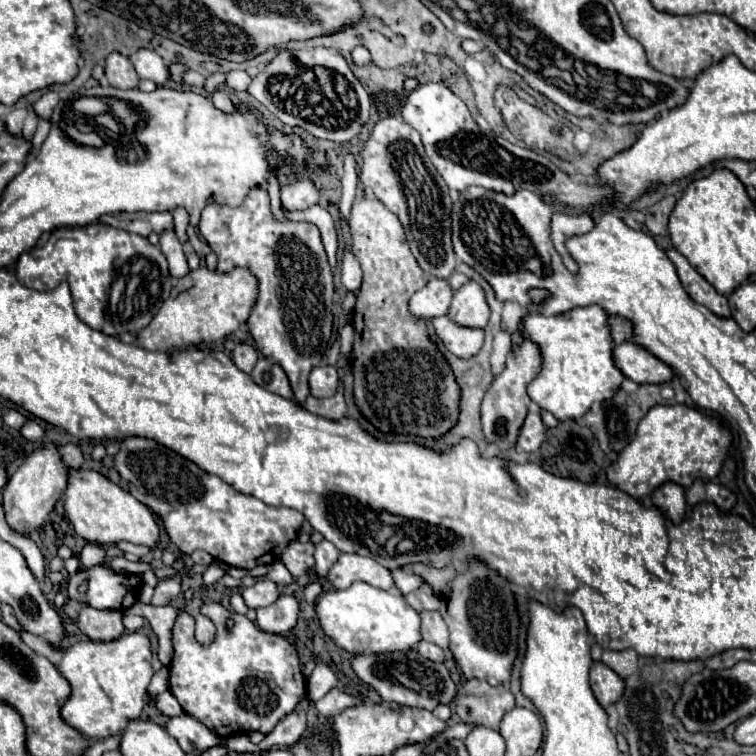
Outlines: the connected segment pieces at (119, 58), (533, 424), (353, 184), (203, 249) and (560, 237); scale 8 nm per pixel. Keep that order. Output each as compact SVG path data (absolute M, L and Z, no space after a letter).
M119 52L109 54L107 64L105 64L105 76L111 86L121 88L121 90L137 88L137 84L139 84L139 76L137 76L133 64L129 62L127 56L123 56Z
M529 412L519 430L515 450L517 452L535 452L535 450L539 450L543 440L545 440L545 424L543 424L539 412Z
M349 154L345 160L345 174L343 174L343 198L341 198L341 216L349 216L351 204L357 194L357 172L355 172L355 154Z
M193 232L193 234L189 234L189 242L193 244L193 248L195 248L195 252L197 252L197 256L199 256L201 260L211 252L211 250L209 250L209 246L207 246L207 244L205 244L205 242L195 234L195 232Z
M581 212L579 216L567 216L567 214L555 214L553 216L553 222L551 222L551 238L553 238L555 248L563 256L565 266L571 272L577 272L577 264L573 262L573 258L565 250L565 240L571 238L571 236L589 232L593 227L593 220L591 220L591 216L587 212Z

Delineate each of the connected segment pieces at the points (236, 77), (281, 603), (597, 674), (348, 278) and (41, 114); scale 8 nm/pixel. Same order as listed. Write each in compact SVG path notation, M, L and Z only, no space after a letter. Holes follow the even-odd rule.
M229 72L227 80L225 80L227 85L236 91L246 91L251 81L247 72ZM239 84L243 84L243 86L239 86Z
M293 594L279 596L277 602L265 608L257 608L257 626L263 632L285 636L295 624L299 616L299 602Z
M593 662L589 672L589 682L595 698L603 708L607 708L609 704L615 704L623 694L623 678L617 676L603 662Z
M343 250L341 282L343 282L343 286L345 286L349 292L353 292L353 294L357 294L357 290L359 290L359 286L361 286L361 266L359 266L357 258L355 258L351 252L347 252L347 250Z
M47 92L47 94L43 94L43 96L33 104L33 110L35 110L37 118L49 120L53 108L57 106L57 102L59 102L59 96L57 96L55 92Z

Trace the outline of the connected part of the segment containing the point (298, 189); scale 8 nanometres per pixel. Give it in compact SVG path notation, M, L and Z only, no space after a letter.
M311 178L291 180L281 186L281 202L289 210L305 210L319 202L319 188Z

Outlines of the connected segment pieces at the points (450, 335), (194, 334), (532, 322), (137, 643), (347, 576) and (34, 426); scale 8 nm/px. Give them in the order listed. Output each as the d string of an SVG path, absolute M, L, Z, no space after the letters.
M439 316L439 318L431 320L431 324L435 328L435 336L457 358L471 358L483 346L483 330L479 330L479 328L457 326L447 316Z
M199 266L197 270L191 270L187 276L183 276L177 286L171 290L171 296L163 302L161 310L155 314L151 324L137 334L137 346L143 350L153 352L165 352L173 354L173 350L185 350L189 346L197 346L201 342L217 342L225 336L229 336L233 330L237 330L247 318L257 298L257 280L249 270L235 268L231 274L217 274L209 272L205 266Z
M601 306L573 308L555 316L531 312L521 318L517 330L509 332L509 336L513 346L521 346L525 340L539 346L543 364L535 380L527 386L527 394L557 420L579 420L593 402L609 400L625 378L613 362L613 340L609 336L607 314Z
M139 632L125 634L125 636L111 640L111 642L93 642L93 640L77 642L71 648L67 648L63 652L61 664L57 666L59 672L71 684L71 696L61 706L61 718L87 740L109 738L109 736L121 734L123 728L127 726L127 722L131 720L131 716L139 718L141 710L145 706L145 692L147 692L147 686L153 676L151 654L153 654L153 648L151 648L149 638Z
M341 554L339 560L331 566L329 574L323 576L327 582L331 582L337 590L349 588L353 582L361 580L381 590L393 588L391 572L375 562L373 558L365 558L359 554Z
M33 420L25 422L25 424L19 428L19 434L21 434L23 438L31 440L31 442L43 442L43 430L41 430L41 426L39 426L37 422L33 422Z

